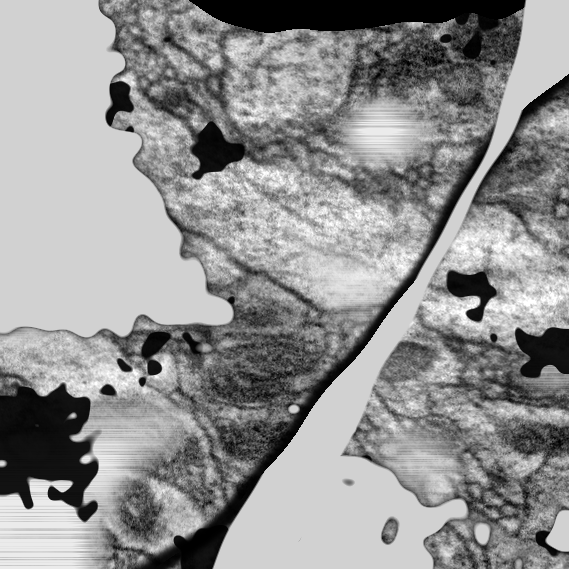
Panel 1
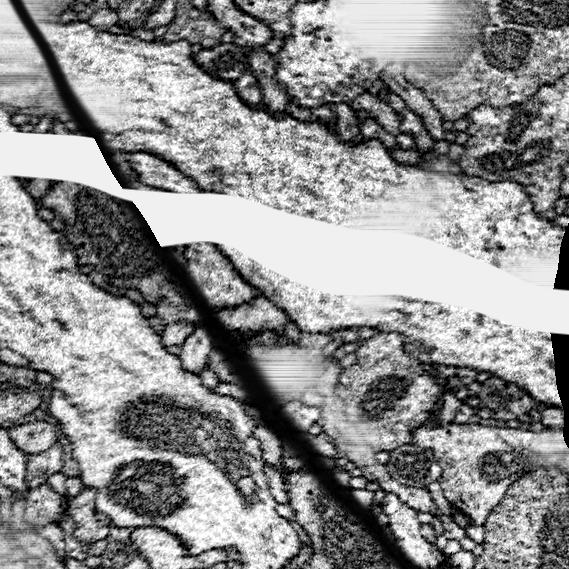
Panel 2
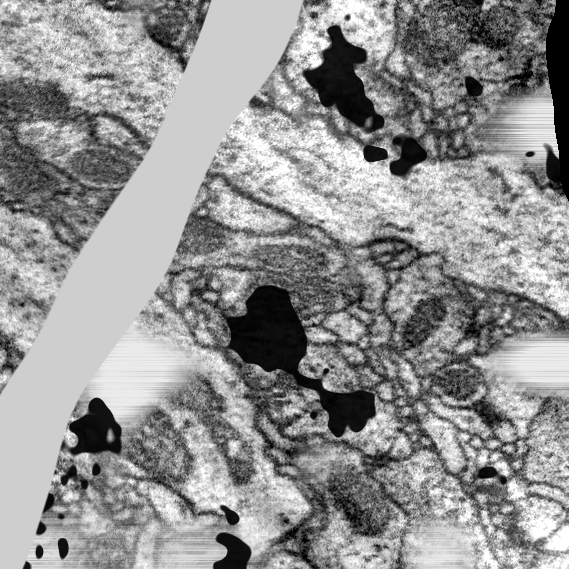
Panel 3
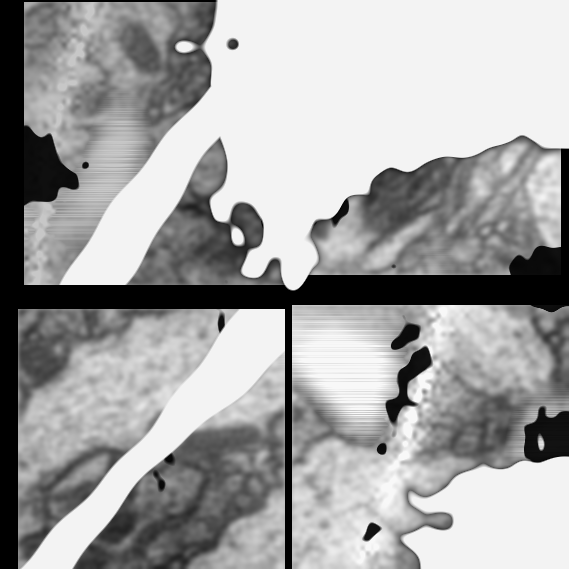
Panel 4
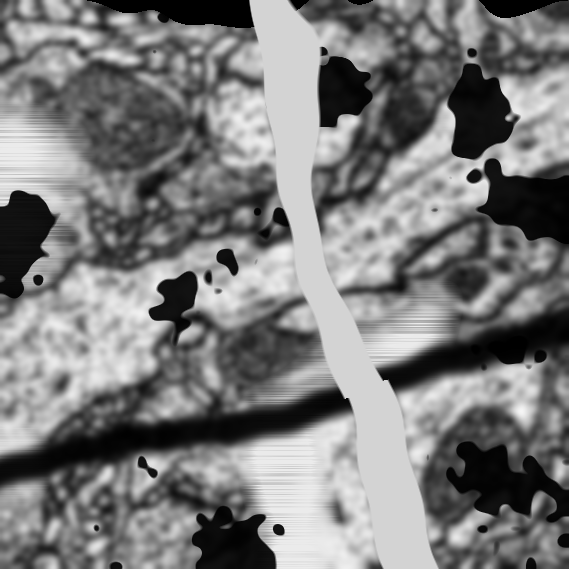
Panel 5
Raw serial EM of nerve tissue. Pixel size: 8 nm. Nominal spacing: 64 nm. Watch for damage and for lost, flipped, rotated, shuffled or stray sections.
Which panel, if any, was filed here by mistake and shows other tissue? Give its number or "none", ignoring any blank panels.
none

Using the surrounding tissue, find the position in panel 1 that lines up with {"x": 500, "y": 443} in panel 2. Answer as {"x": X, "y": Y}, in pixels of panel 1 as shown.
{"x": 534, "y": 418}

